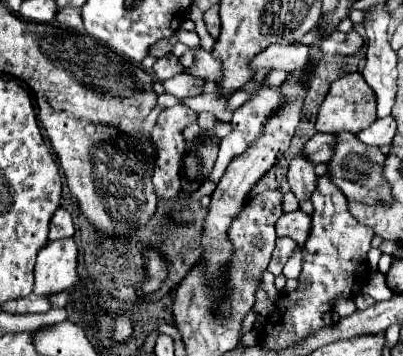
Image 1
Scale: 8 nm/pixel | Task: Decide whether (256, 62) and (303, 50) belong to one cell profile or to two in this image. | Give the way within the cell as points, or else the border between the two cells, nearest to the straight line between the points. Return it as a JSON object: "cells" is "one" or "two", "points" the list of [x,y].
{"cells":"one","points":[[279,60]]}

